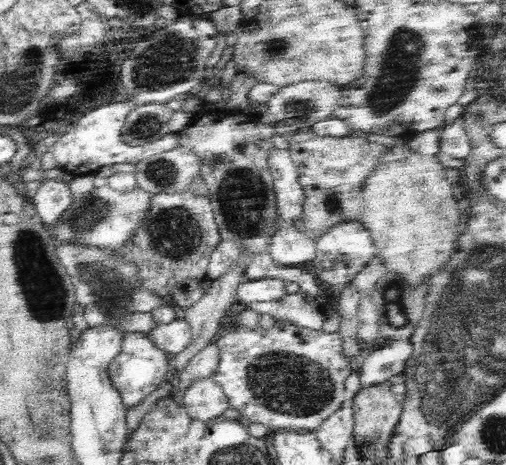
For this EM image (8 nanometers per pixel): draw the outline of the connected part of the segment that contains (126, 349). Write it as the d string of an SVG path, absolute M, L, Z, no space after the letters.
M125 333L121 351L110 364L109 374L115 388L123 397L127 409L137 406L144 398L161 387L167 377L167 353L158 349L150 336L141 333Z

